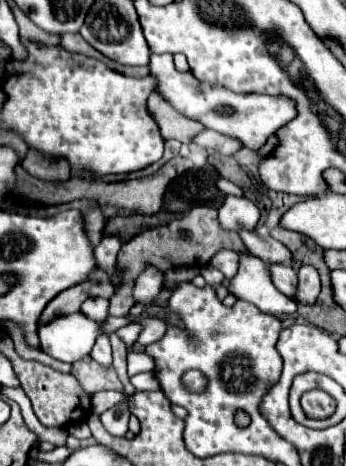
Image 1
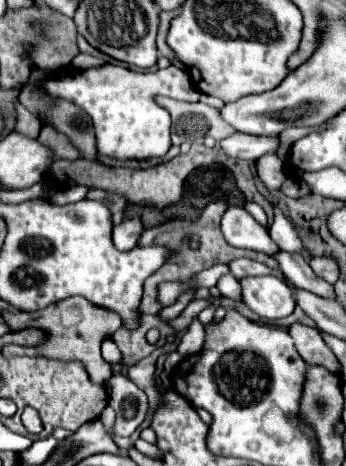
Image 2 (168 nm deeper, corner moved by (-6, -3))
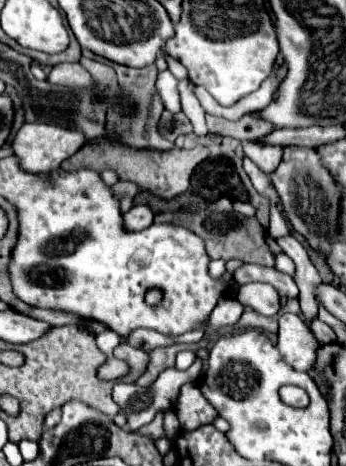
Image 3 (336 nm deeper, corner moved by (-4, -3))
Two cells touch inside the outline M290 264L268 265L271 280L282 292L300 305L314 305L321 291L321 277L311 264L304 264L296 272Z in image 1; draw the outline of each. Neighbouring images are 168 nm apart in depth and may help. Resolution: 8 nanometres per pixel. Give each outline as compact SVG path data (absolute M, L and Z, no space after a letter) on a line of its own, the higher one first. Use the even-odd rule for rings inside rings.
M290 264L268 265L271 280L280 292L294 300L294 302L299 303L299 300L297 300L297 285L299 280L297 272L292 267Z
M311 264L300 266L297 271L297 300L300 305L314 305L321 291L321 277Z

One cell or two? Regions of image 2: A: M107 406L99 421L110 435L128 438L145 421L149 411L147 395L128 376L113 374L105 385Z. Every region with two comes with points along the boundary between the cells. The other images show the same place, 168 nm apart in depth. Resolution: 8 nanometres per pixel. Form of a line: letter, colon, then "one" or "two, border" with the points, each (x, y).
A: two, border (107, 405), (115, 413), (112, 434)

